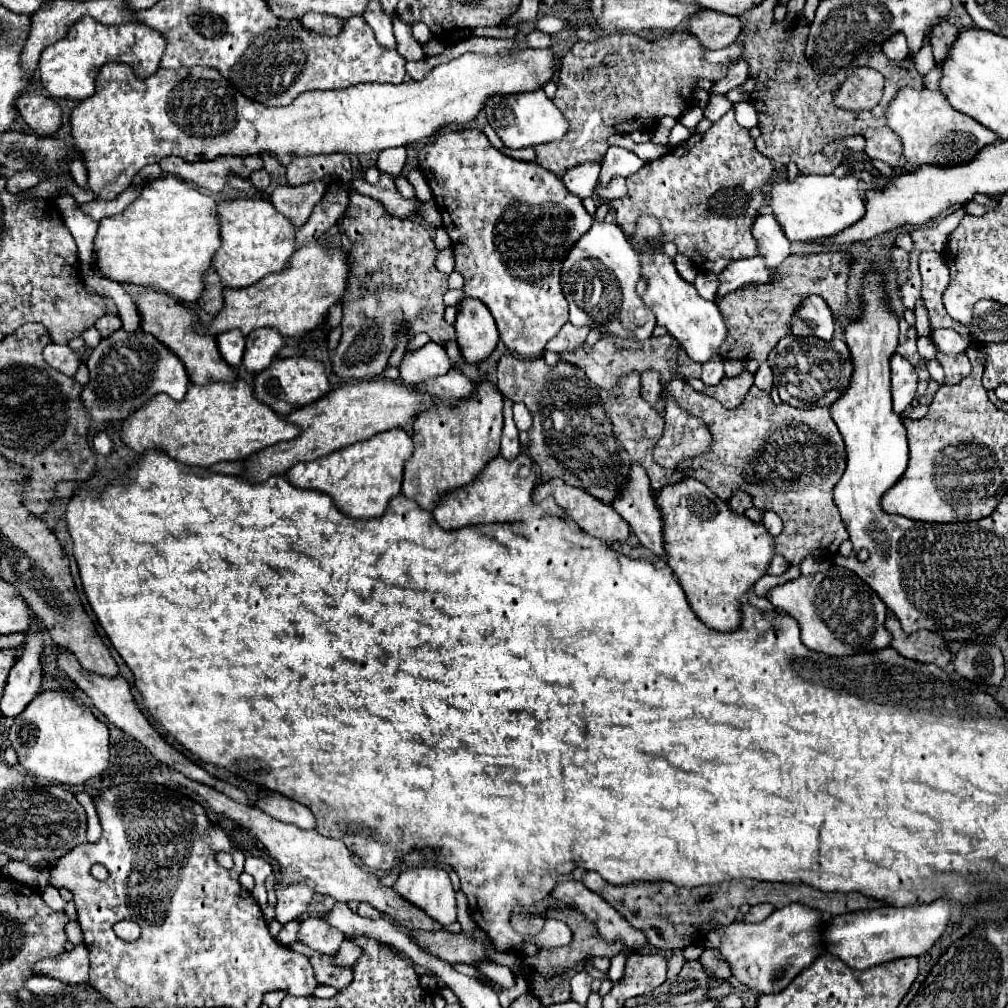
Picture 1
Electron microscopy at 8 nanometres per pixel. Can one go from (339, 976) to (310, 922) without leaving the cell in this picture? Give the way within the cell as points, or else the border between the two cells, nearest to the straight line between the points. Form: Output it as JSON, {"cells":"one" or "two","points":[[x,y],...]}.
{"cells":"two","points":[[298,940],[300,942],[303,942],[306,946],[308,946],[308,948],[314,949],[316,952],[331,954],[334,956]]}

